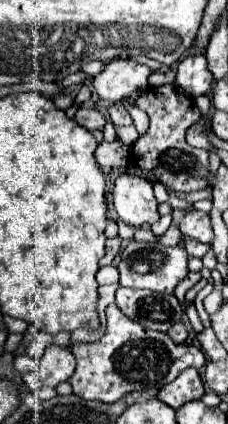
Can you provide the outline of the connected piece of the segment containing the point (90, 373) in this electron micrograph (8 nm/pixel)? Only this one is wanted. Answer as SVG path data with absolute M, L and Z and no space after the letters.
M117 304L107 308L107 328L99 342L73 346L73 356L77 360L75 374L69 378L73 394L85 400L117 402L121 396L135 390L159 390L167 382L173 382L185 368L203 368L205 354L197 346L175 344L163 332L149 330L139 322L129 320Z

